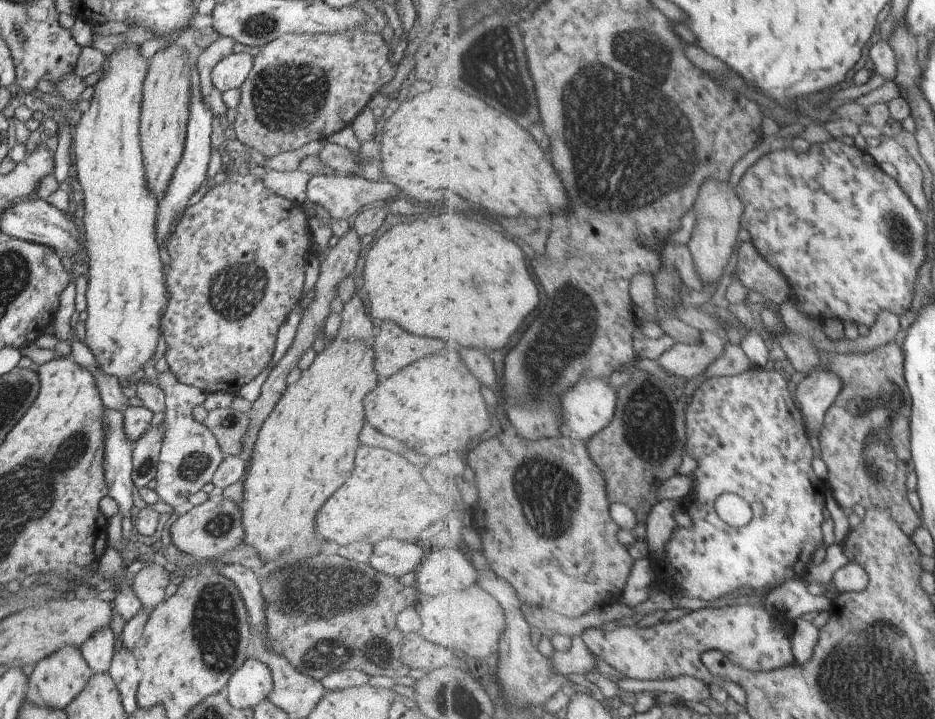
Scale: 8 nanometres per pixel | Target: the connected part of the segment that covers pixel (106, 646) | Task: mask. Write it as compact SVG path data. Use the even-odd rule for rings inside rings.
M105 627L97 629L96 633L91 633L90 637L80 644L78 649L81 656L93 673L107 672L114 651L113 642L115 642L115 637L111 629Z

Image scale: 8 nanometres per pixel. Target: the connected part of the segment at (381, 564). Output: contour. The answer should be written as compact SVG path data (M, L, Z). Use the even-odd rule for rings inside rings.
M393 538L377 541L369 556L369 565L376 572L395 578L413 571L424 557L429 542L407 542L399 542Z

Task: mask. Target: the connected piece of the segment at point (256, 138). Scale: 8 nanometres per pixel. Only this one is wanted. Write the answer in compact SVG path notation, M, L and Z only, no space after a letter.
M355 27L350 31L344 33L331 33L329 36L323 33L307 34L307 33L293 33L284 34L262 46L259 52L252 58L252 67L249 69L249 74L245 77L239 90L241 98L239 104L236 106L236 117L233 122L233 132L236 136L235 141L245 144L246 147L253 148L256 152L265 156L265 158L272 157L273 155L297 150L303 144L309 144L313 140L322 140L327 136L331 136L334 132L350 126L351 121L361 112L361 109L367 104L368 100L383 86L391 80L393 76L393 68L387 62L387 48L383 44L383 40L377 34L371 34L367 28Z

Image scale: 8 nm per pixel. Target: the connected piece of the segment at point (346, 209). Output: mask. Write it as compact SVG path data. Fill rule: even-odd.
M336 172L335 174L310 175L306 183L306 196L313 205L319 204L325 208L329 213L330 220L337 220L339 218L346 219L351 214L355 214L361 206L367 206L371 202L384 201L389 197L398 199L401 197L401 192L385 180L363 179L359 175L343 175Z

